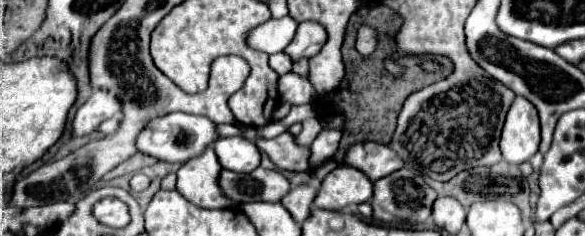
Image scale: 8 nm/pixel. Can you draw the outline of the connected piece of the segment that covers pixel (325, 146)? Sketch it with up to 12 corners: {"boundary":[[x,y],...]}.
{"boundary":[[322,131],[310,145],[310,163],[332,157],[342,131]]}

